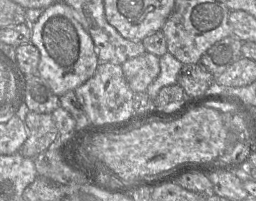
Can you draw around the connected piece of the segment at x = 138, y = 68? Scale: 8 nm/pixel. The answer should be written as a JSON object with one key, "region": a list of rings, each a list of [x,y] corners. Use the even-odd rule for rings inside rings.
{"region":[[[145,52],[122,64],[124,77],[134,93],[145,92],[160,72],[159,57]]]}

